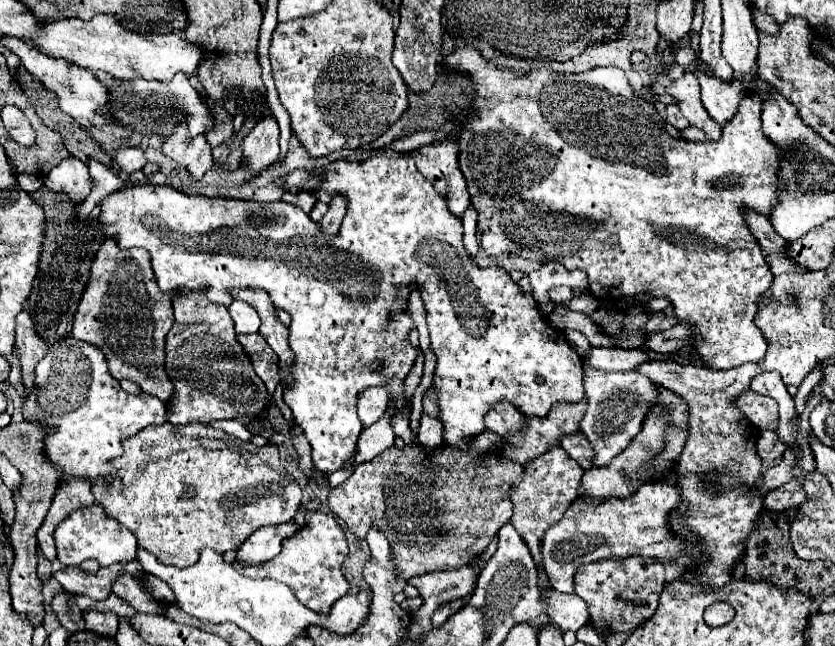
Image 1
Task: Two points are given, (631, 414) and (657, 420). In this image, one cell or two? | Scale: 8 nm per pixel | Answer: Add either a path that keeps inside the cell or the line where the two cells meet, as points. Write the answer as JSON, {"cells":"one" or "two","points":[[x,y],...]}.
{"cells":"two","points":[[592,467],[598,469],[607,467],[641,433],[649,412],[660,402],[660,387]]}

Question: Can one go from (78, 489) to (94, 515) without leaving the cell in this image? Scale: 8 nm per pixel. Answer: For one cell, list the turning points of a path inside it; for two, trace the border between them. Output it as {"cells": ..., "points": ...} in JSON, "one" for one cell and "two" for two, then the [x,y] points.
{"cells":"two","points":[[56,557],[54,532],[58,525],[71,512],[79,508],[91,506],[96,501]]}

